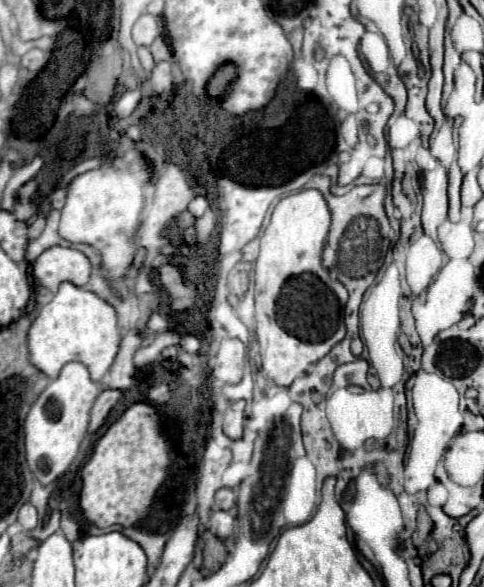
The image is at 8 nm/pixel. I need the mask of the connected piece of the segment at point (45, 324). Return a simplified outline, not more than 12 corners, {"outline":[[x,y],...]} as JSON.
{"outline":[[43,287],[27,333],[31,365],[57,379],[79,361],[101,381],[121,343],[95,293]]}

